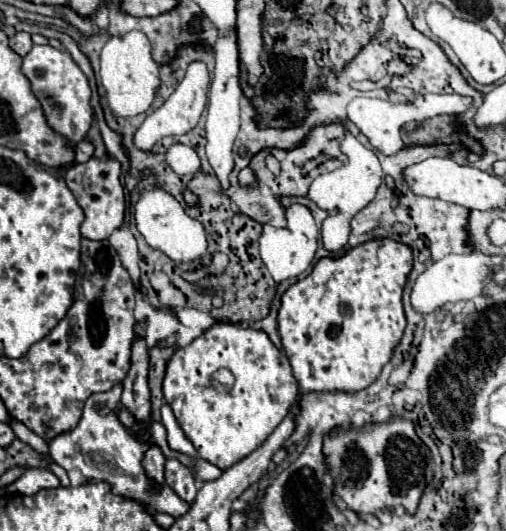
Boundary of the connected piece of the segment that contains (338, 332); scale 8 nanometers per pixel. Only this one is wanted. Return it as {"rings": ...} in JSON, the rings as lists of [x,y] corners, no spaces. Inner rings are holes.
{"rings":[[[376,238],[350,248],[338,258],[322,258],[312,272],[282,294],[278,332],[290,360],[298,392],[358,392],[368,388],[390,362],[406,328],[402,292],[412,270],[412,248],[392,238]]]}

